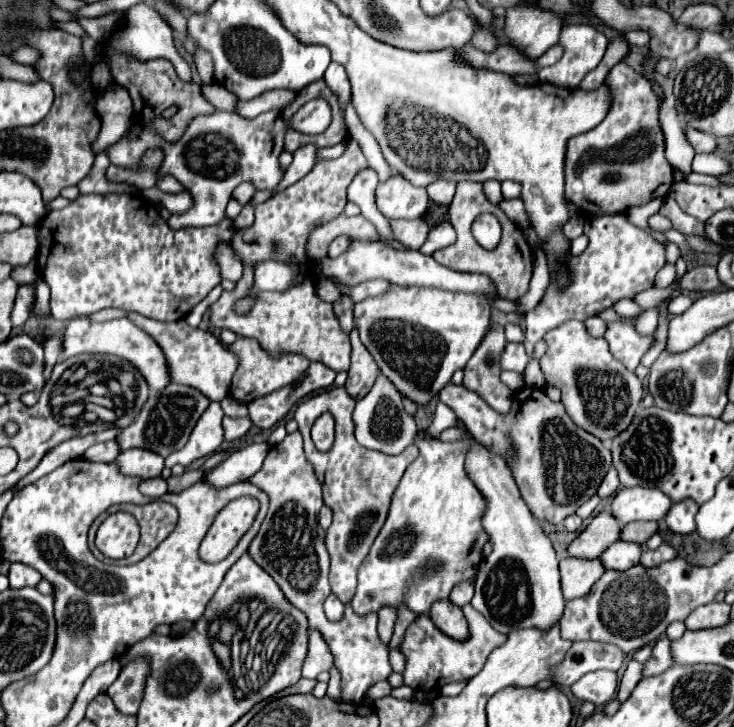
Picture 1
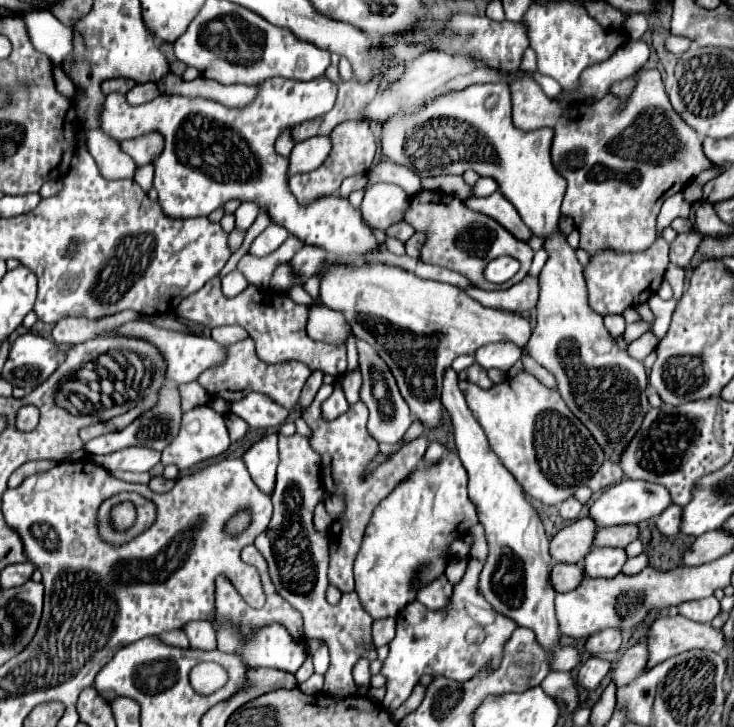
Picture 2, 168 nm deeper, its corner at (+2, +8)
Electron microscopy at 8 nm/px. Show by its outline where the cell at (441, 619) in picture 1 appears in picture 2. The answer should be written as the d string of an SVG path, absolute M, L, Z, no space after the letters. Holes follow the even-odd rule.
M440 575L432 583L424 585L418 591L416 599L420 603L424 603L428 609L442 609L442 607L446 607L450 595L452 595L452 583L446 579L446 575Z

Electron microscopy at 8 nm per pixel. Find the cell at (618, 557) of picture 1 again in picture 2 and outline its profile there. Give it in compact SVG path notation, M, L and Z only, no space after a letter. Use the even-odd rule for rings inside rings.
M614 547L592 549L584 557L584 565L582 565L584 577L592 577L592 579L616 577L620 573L624 561L626 561L624 549L614 549Z

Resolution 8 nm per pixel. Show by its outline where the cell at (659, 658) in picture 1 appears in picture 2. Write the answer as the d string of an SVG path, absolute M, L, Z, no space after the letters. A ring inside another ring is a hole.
M646 643L632 645L618 659L612 661L610 679L616 685L616 689L620 689L634 681L644 671L644 667L646 667Z

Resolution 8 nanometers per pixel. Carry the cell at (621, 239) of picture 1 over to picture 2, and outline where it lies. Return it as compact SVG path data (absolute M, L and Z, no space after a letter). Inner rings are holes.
M658 239L642 253L612 253L612 251L600 251L590 259L590 263L584 269L584 277L588 283L588 297L590 307L598 311L600 315L622 315L628 307L636 307L644 301L638 301L640 295L656 293L660 289L660 283L664 279L664 271L668 267L668 243L664 239Z

